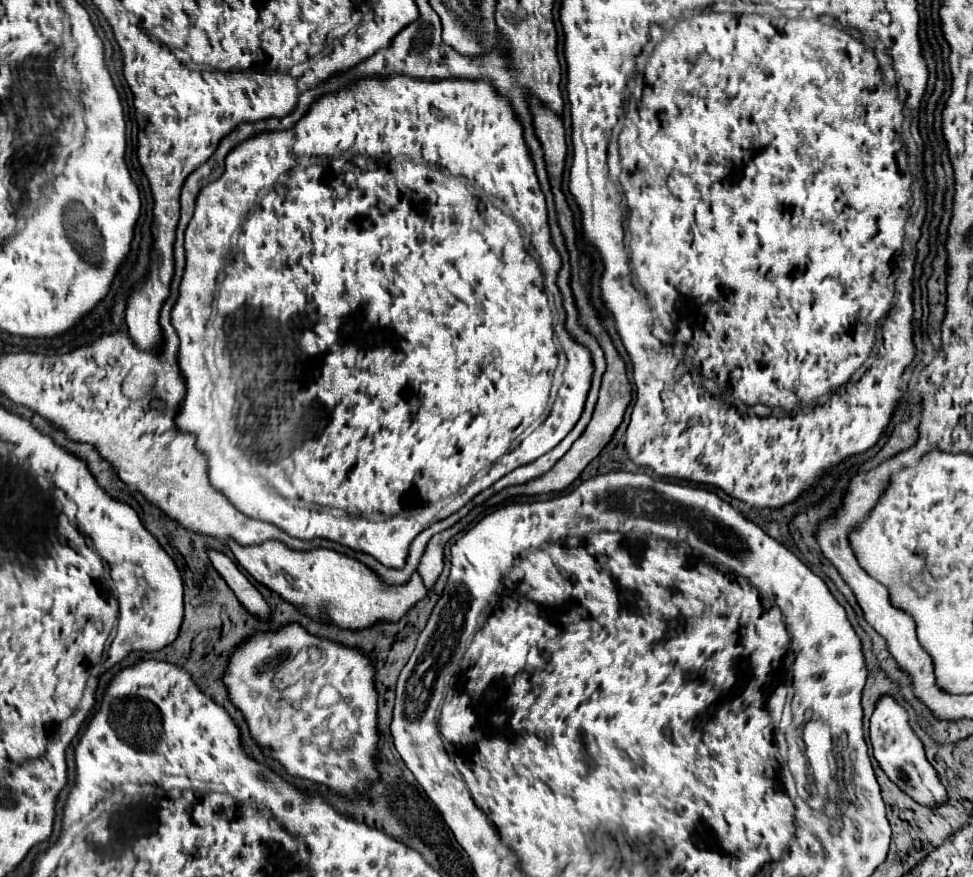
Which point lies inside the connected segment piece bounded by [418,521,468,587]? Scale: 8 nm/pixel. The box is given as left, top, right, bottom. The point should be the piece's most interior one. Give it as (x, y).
(431, 567)

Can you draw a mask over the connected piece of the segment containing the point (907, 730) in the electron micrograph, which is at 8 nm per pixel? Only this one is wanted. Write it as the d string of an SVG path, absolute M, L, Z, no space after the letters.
M882 695L876 701L876 709L870 719L870 743L874 749L874 757L878 759L884 773L894 783L898 783L898 787L902 787L902 791L906 791L914 801L930 807L944 803L946 789L940 783L934 767L926 761L924 747L908 723L906 709L892 695Z

